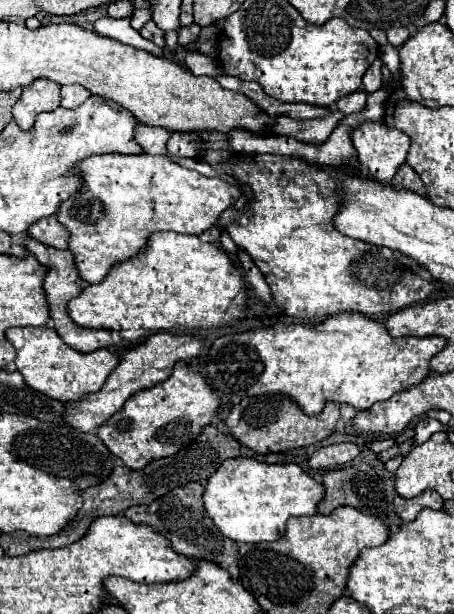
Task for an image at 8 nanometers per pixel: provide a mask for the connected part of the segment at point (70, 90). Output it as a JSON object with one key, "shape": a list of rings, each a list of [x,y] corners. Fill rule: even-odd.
{"shape":[[[64,85],[62,87],[62,107],[76,109],[90,97],[90,91],[80,85]]]}

